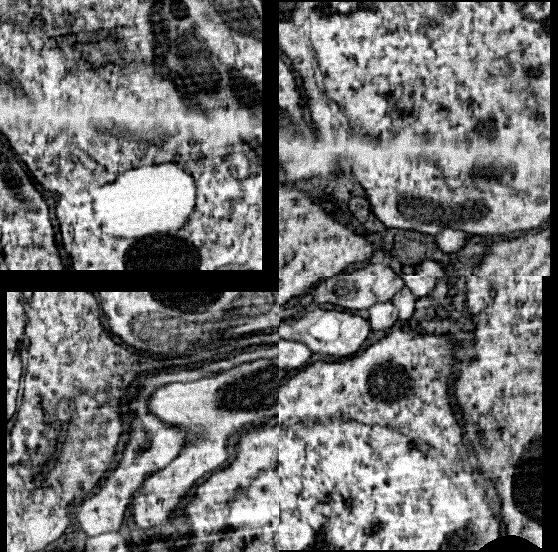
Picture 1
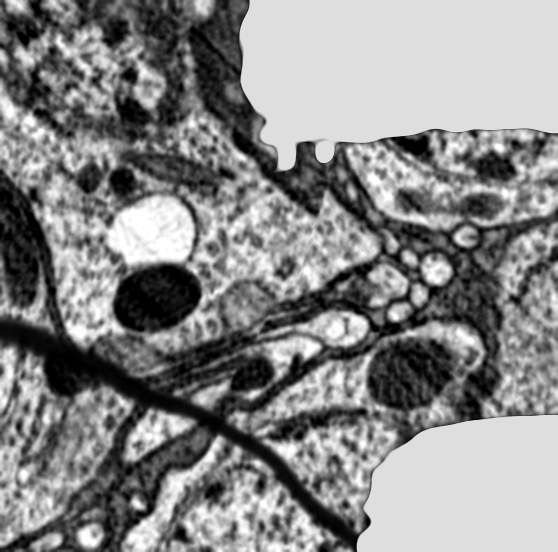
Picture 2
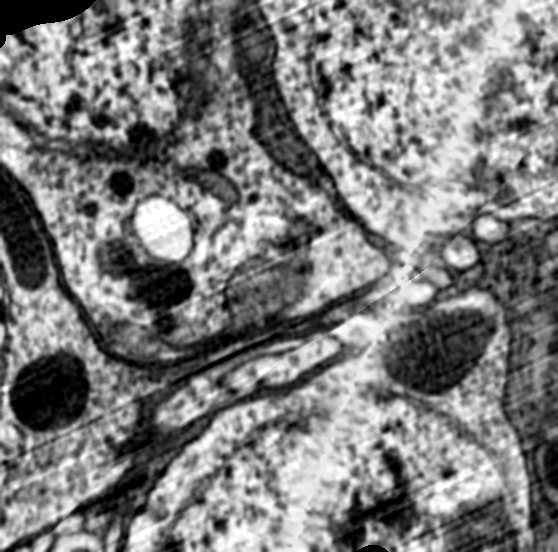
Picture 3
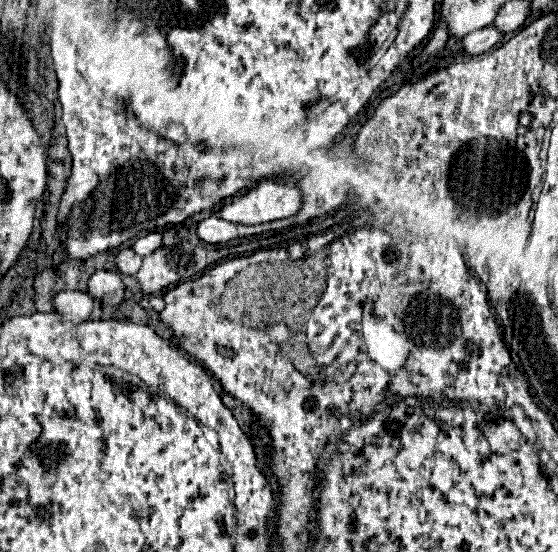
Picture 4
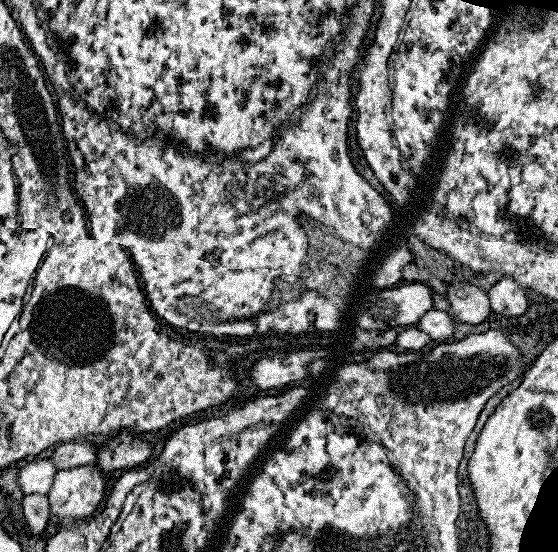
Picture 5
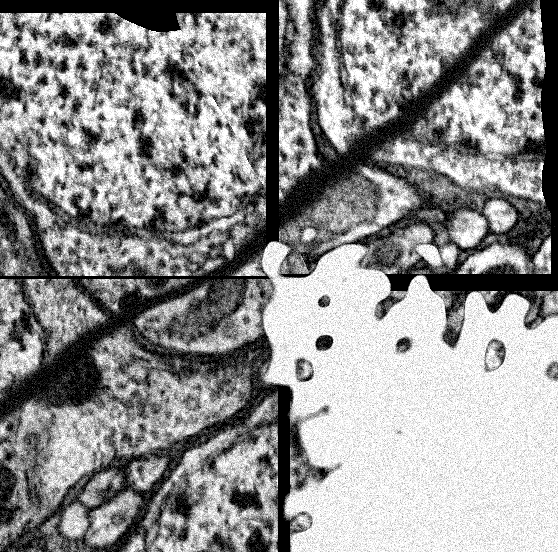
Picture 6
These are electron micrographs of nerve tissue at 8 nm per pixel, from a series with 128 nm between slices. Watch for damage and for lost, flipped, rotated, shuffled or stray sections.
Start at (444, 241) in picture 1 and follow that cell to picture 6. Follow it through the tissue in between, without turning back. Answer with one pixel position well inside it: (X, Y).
(502, 214)

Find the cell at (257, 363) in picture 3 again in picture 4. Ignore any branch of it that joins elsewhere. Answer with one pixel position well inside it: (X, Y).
(270, 200)

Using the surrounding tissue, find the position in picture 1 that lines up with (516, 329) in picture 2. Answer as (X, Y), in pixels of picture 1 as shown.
(511, 331)

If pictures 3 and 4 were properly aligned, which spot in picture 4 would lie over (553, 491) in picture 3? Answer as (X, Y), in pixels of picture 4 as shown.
(33, 43)

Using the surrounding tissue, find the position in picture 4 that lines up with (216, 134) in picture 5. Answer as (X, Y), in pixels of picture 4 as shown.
(381, 411)

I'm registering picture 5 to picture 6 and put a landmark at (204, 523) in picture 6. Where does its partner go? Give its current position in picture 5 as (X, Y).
(185, 506)

